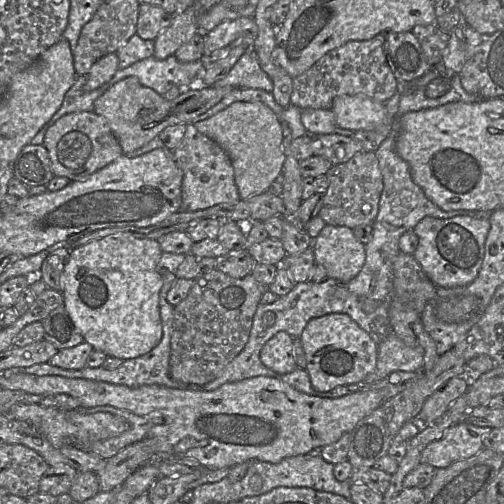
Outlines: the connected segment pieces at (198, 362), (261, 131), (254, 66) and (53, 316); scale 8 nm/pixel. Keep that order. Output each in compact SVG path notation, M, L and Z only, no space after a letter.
M217 268L196 277L187 297L174 306L171 377L195 385L214 380L248 342L253 317L265 288L251 274L234 278Z
M235 102L217 114L199 121L196 129L215 141L228 155L234 169L234 180L241 200L268 191L281 176L285 156L282 149L282 127L278 116L266 105Z
M252 49L245 52L228 74L214 83L212 87L221 88L226 86L235 89L261 89L267 92L273 90L272 80L261 69L257 55Z
M64 304L58 306L42 321L44 339L58 350L71 348L83 343L84 337L77 330Z

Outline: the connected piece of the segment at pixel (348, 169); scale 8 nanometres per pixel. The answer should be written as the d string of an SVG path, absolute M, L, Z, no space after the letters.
M359 152L345 163L332 165L325 175L329 186L322 195L319 217L327 225L346 226L352 230L361 225L372 225L379 211L383 191L383 176L375 153Z

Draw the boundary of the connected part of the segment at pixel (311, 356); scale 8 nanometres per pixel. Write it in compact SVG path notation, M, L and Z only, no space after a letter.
M329 313L311 319L300 335L307 360L306 370L315 390L362 383L377 364L378 344L349 315Z

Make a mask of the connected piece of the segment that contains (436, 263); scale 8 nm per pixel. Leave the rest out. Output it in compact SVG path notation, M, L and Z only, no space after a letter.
M455 216L447 219L424 217L413 228L418 237L417 248L413 255L437 287L465 286L479 273L489 229L488 219L476 219L471 216Z

